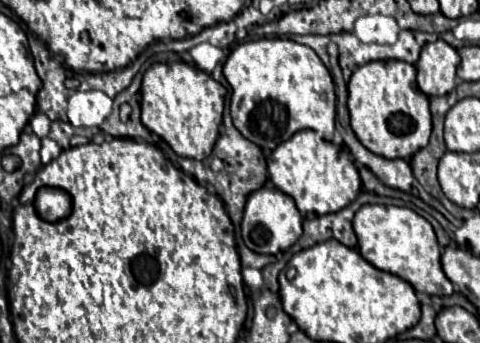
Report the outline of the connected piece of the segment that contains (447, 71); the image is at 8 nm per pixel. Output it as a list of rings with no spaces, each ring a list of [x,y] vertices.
[[[438,39],[434,43],[426,43],[420,51],[418,67],[418,87],[428,97],[432,95],[448,95],[456,87],[456,67],[460,63],[460,55],[446,41]]]

